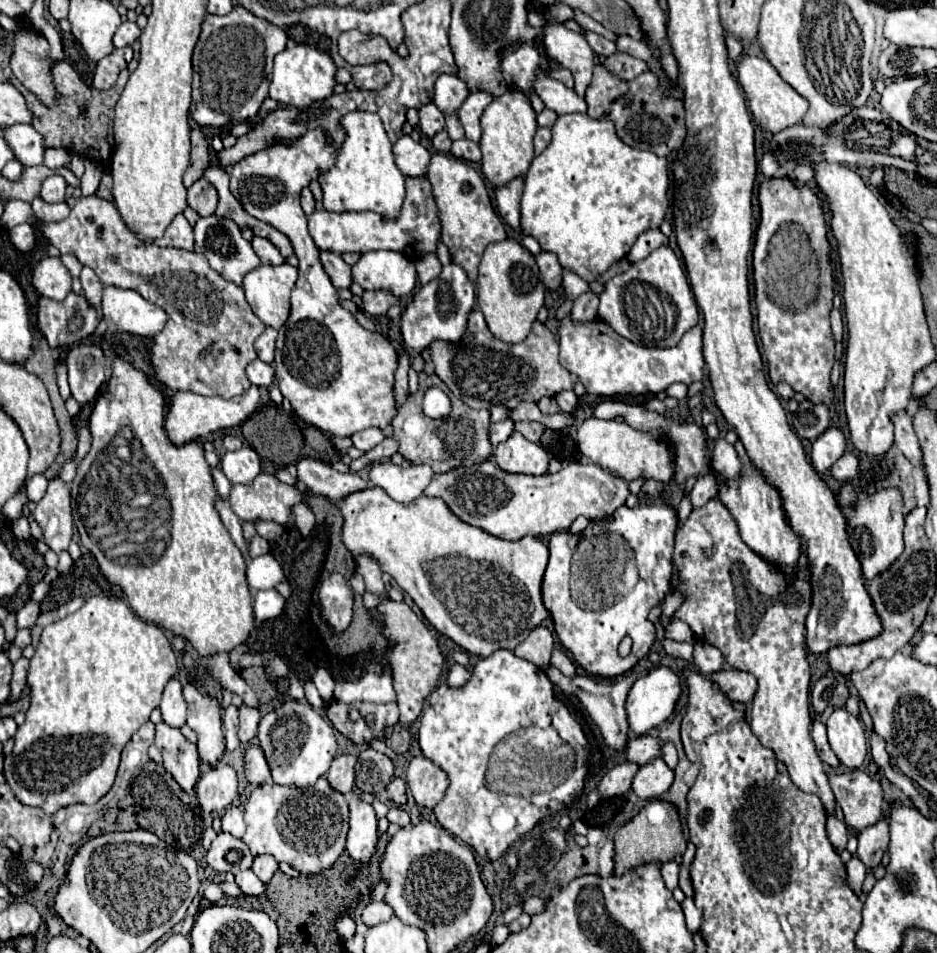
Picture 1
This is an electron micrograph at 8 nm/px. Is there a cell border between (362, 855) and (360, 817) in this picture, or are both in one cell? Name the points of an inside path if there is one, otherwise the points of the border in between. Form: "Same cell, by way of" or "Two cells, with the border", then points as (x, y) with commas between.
Same cell, by way of (360, 855)

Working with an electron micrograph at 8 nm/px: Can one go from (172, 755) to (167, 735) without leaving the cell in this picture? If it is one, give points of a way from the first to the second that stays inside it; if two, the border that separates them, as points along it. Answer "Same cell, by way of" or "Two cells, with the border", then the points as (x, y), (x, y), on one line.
Same cell, by way of (168, 745)

